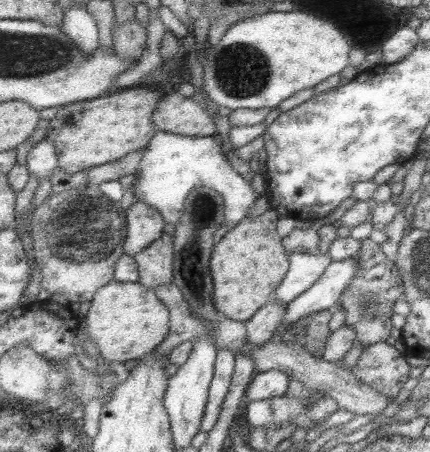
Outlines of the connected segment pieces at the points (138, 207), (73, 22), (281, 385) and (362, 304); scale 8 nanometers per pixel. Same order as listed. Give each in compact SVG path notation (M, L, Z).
M133 200L133 205L125 211L125 239L122 252L133 257L141 253L149 243L163 235L161 215L141 201Z
M85 8L64 9L63 22L60 28L72 42L72 45L76 46L82 54L91 54L98 48L97 27Z
M266 370L252 376L250 383L245 389L247 400L265 400L266 398L278 397L284 394L289 384L287 374L280 370Z
M369 238L359 240L361 247L353 254L353 261L357 263L357 274L353 275L349 286L342 292L337 300L337 306L341 306L345 312L342 324L354 330L356 337L354 343L363 346L384 342L392 329L390 318L395 300L401 296L403 286L401 285L399 272L394 265L382 253L381 247Z

